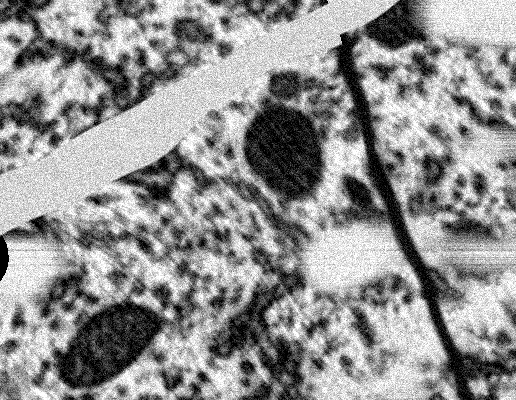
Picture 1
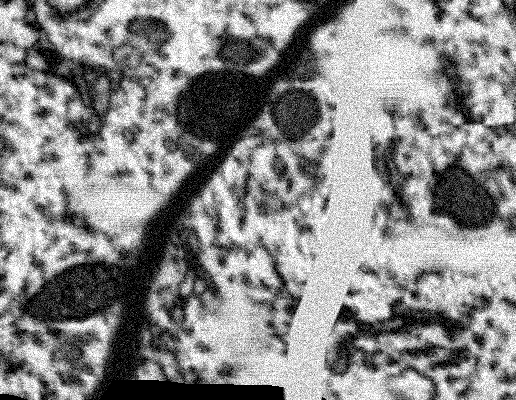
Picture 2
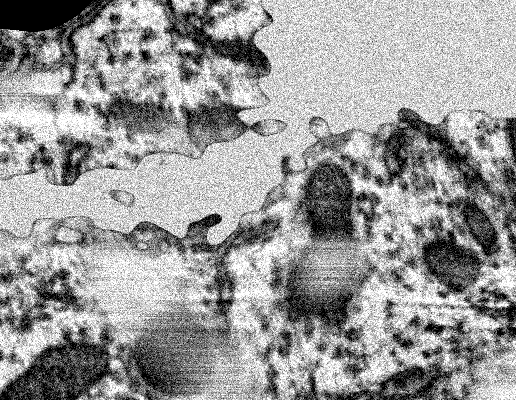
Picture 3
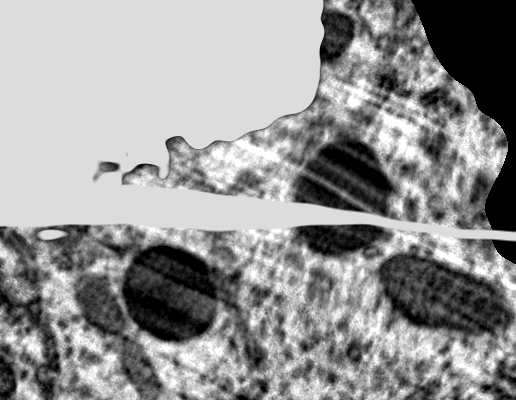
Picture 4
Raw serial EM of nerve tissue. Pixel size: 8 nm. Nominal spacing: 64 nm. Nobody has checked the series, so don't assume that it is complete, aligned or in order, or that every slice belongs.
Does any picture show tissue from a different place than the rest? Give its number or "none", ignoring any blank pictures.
none

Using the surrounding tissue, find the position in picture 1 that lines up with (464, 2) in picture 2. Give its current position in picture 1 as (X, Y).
(509, 66)

